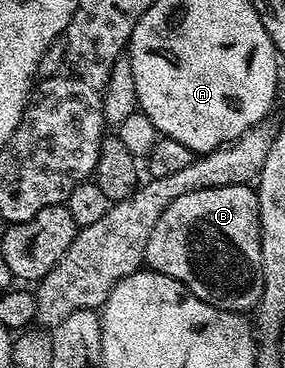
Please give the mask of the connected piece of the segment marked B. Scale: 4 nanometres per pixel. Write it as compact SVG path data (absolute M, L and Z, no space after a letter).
M226 185L223 188L199 189L198 192L190 192L185 196L180 196L170 204L163 214L172 214L172 218L158 218L158 223L154 224L154 229L150 234L149 242L172 242L172 238L184 238L184 262L188 262L188 274L196 278L196 293L200 302L208 303L212 307L223 310L228 306L228 311L240 313L240 306L244 306L244 314L253 311L260 302L262 284L262 254L261 254L261 228L260 213L258 212L258 200L255 189L251 185Z

